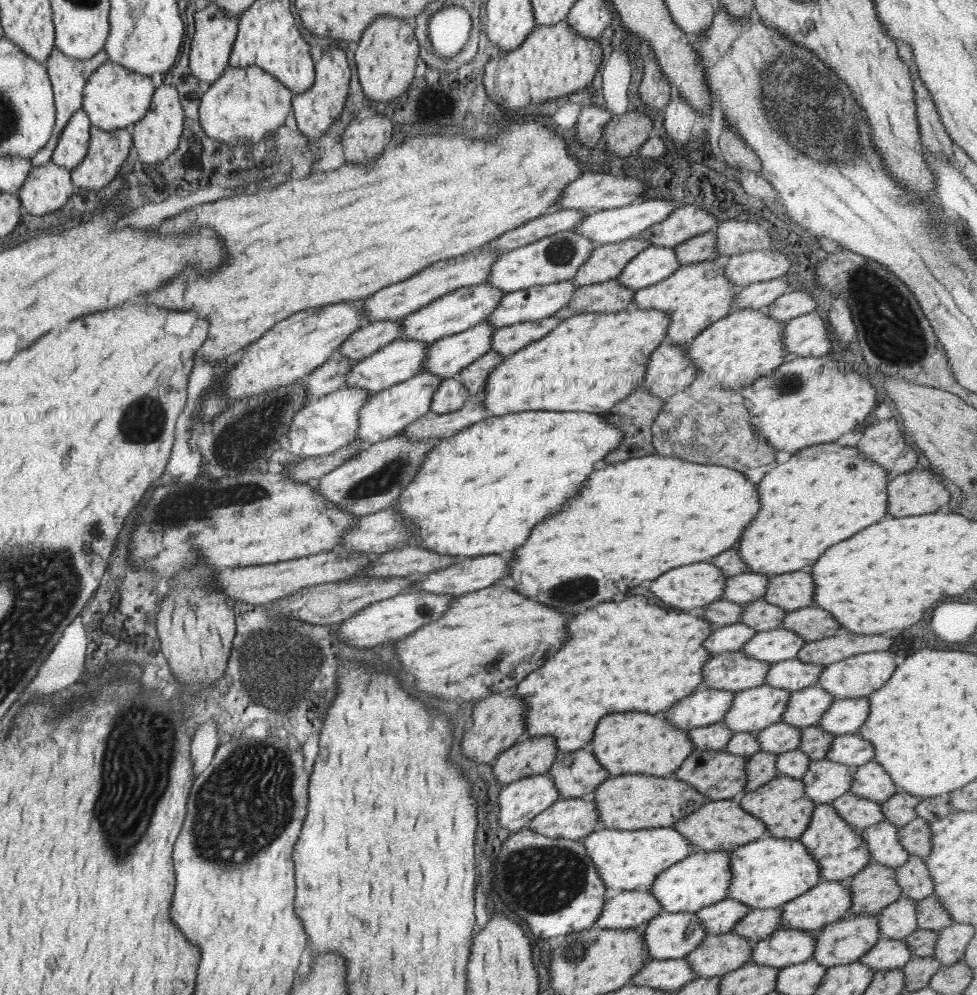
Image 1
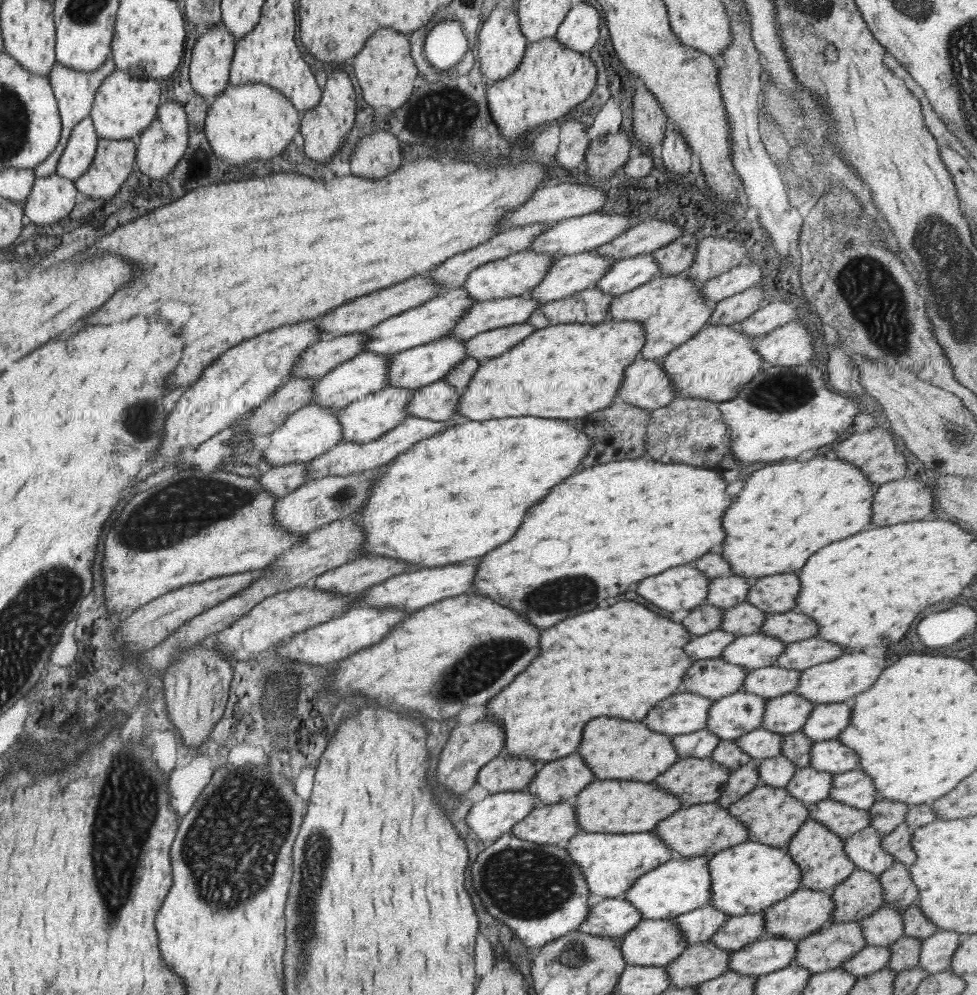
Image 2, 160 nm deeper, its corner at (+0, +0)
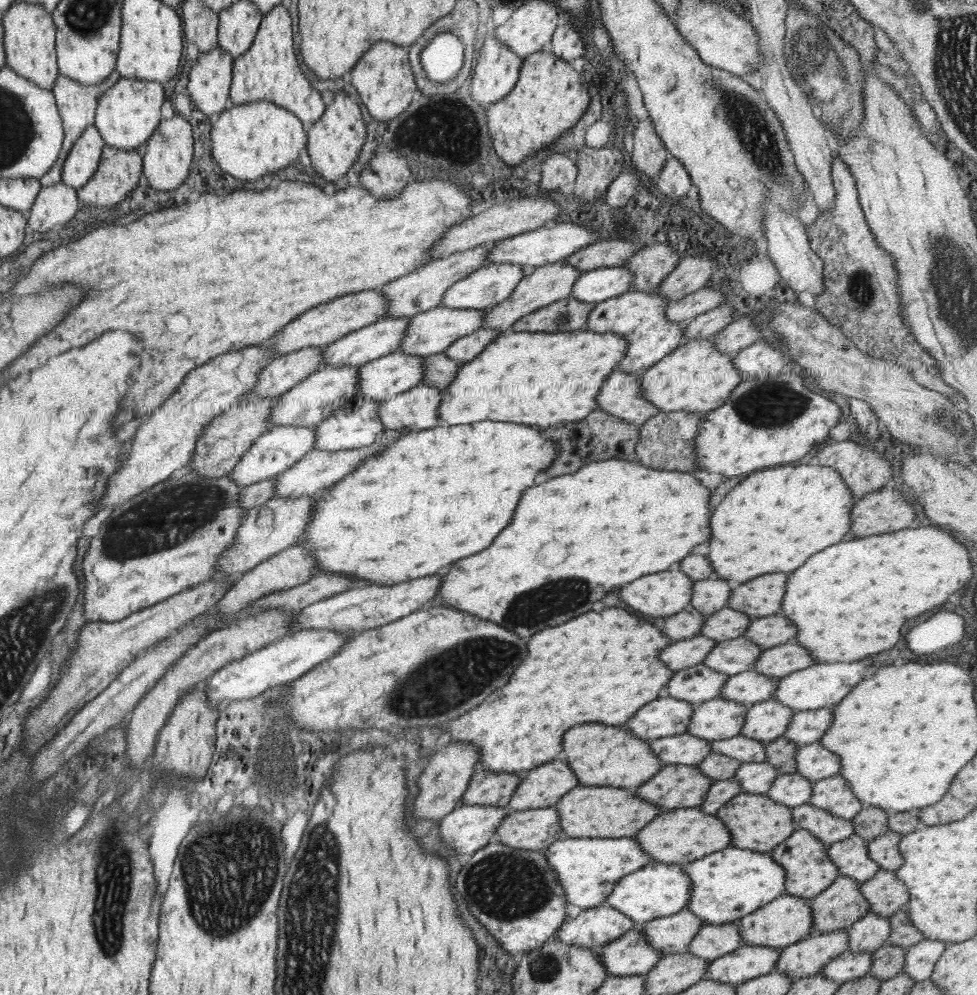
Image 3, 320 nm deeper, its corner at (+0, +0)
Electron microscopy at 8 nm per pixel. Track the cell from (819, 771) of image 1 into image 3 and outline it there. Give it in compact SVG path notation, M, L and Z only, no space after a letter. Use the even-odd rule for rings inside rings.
M793 774L777 775L765 793L773 802L793 808L807 803L811 796L811 782Z

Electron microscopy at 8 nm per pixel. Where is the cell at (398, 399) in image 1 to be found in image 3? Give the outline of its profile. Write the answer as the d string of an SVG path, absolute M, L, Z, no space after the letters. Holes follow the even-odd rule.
M367 398L352 399L347 405L336 408L326 419L312 427L315 434L313 447L330 452L359 449L371 445L383 432L382 422L377 414L379 401Z

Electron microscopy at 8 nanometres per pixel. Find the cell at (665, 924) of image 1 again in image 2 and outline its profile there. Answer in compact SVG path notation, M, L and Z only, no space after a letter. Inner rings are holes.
M671 919L641 920L620 937L623 962L631 966L661 966L670 963L687 948Z

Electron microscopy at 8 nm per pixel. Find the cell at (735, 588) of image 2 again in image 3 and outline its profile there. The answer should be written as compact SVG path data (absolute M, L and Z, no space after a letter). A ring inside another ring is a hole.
M699 580L691 585L691 598L688 609L695 609L703 615L726 606L731 588L723 580Z

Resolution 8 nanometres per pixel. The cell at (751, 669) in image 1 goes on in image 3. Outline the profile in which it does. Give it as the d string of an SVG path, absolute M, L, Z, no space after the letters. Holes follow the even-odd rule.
M702 662L696 663L695 666L674 671L671 678L664 684L662 695L697 705L719 697L725 678L727 674L715 672Z

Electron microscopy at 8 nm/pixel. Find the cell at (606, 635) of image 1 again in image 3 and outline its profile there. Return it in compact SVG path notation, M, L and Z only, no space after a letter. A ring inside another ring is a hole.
M607 608L601 612L585 612L573 620L567 620L565 624L557 626L557 628L543 628L541 632L533 634L527 642L527 656L523 658L523 662L519 664L519 668L515 668L515 672L511 672L509 682L503 688L497 688L495 692L491 692L491 696L487 696L487 700L483 700L481 704L477 704L475 708L467 710L463 714L447 719L441 727L444 728L444 733L449 734L451 741L460 740L460 742L470 742L476 746L478 750L478 764L477 768L482 770L490 770L491 772L509 772L511 774L520 774L553 760L561 756L561 734L577 724L589 724L589 722L601 722L611 726L623 726L626 720L633 716L633 713L639 708L642 708L649 701L662 695L664 684L671 678L673 672L669 670L657 658L659 650L664 649L670 640L665 638L662 632L657 628L653 628L651 624L627 614L625 610L619 608Z

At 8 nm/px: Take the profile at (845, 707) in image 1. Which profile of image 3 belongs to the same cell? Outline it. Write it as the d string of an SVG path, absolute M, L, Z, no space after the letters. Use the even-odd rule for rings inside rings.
M832 705L816 710L795 711L782 736L797 747L818 742L831 726L831 719Z

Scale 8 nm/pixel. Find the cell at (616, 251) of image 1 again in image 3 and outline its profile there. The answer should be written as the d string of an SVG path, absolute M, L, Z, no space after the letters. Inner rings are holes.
M563 260L535 267L531 274L523 277L515 285L515 288L505 300L483 310L481 328L508 332L513 322L519 320L522 316L538 308L543 308L552 302L569 297L573 281L580 274L581 270L577 270L574 266L567 264Z

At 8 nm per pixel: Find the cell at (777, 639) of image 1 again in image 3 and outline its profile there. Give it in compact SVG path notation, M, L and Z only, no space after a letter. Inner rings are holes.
M743 635L716 643L707 652L702 663L715 672L731 676L738 672L751 670L761 651L761 648Z

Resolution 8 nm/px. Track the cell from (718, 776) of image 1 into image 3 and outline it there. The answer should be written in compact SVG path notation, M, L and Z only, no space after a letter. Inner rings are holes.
M669 764L662 766L643 784L633 788L633 793L639 799L668 811L699 806L710 784L710 778L695 765Z

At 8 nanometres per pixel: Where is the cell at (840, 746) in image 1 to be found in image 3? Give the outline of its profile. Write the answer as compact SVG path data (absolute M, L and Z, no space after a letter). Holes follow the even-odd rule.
M818 742L797 747L794 752L796 773L811 783L837 775L839 758Z

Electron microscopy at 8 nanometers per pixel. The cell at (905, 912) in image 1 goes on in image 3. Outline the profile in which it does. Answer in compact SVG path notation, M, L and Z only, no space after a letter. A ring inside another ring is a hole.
M867 913L847 929L849 953L873 953L887 944L889 938L889 918Z

